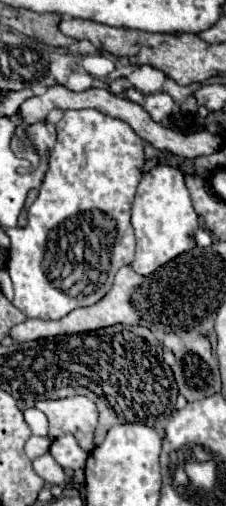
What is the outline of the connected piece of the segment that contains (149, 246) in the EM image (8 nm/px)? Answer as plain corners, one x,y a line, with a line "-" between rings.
156,164
152,170
142,174
132,202
130,222
136,238
136,256
130,266
136,274
148,276
176,256
196,248
194,232
200,228
200,218
192,206
184,174
166,164

